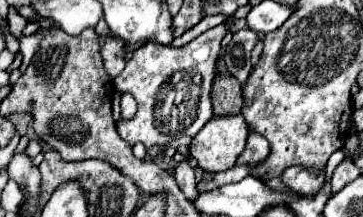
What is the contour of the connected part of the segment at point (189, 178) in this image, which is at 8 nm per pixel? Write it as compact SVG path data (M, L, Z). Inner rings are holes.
M179 147L177 151L183 153L185 159L175 169L175 181L179 183L179 187L187 195L187 199L193 201L195 199L195 193L197 193L197 179L195 179L195 171L191 167L191 153L189 153L187 147Z

